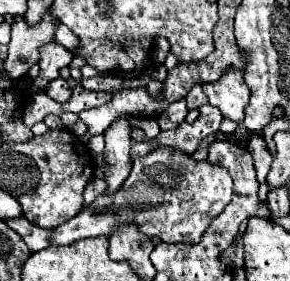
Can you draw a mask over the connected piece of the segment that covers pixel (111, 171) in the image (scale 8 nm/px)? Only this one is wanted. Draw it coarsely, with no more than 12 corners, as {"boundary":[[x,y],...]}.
{"boundary":[[125,119],[105,131],[97,177],[113,195],[131,173],[131,127]]}

